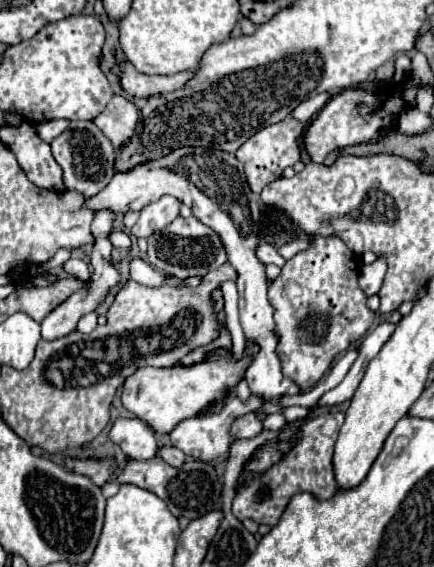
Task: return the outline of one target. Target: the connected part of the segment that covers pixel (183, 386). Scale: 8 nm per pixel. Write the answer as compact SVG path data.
M247 346L245 358L235 362L231 358L231 352L215 350L209 354L209 358L195 366L173 366L173 368L153 368L153 366L141 366L137 368L123 384L123 406L133 412L137 418L149 422L157 432L171 432L175 424L179 424L185 418L193 418L199 412L203 412L209 404L215 400L225 398L227 392L231 392L237 382L243 378L245 368L251 362L251 356L257 352L255 346Z

